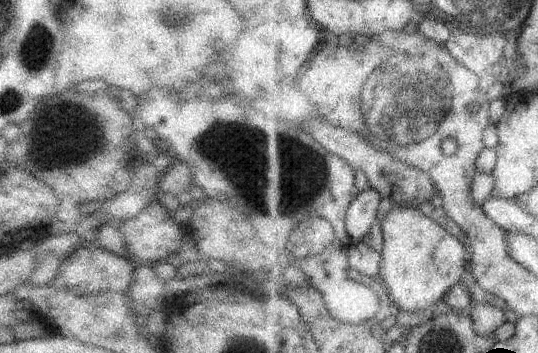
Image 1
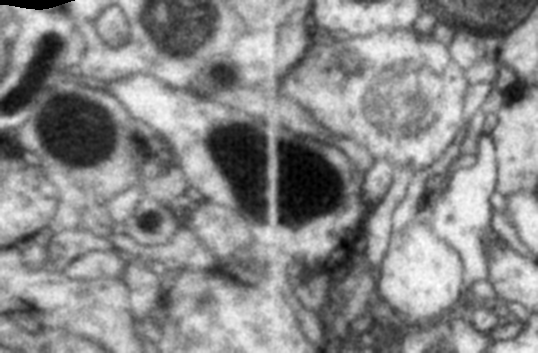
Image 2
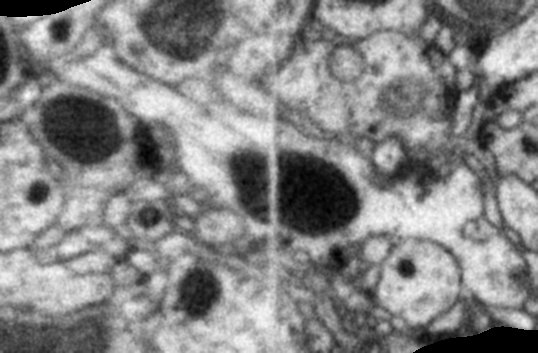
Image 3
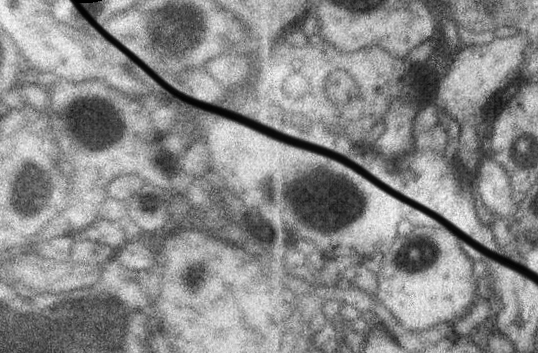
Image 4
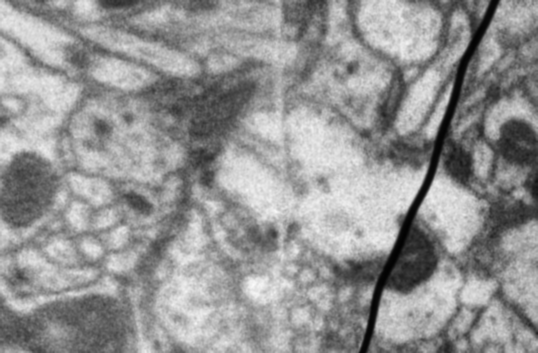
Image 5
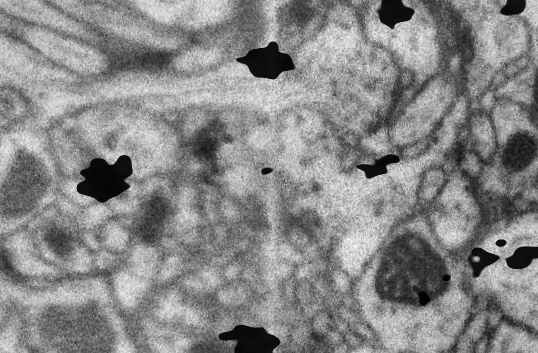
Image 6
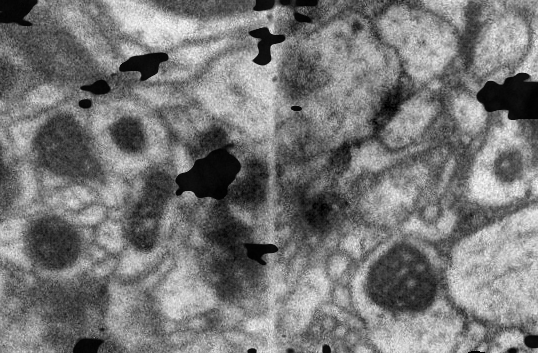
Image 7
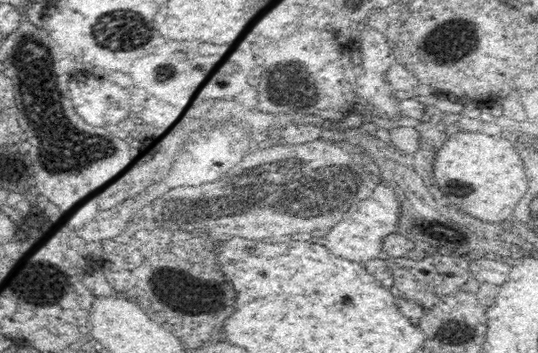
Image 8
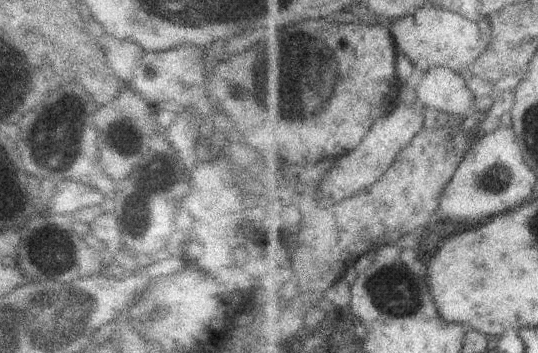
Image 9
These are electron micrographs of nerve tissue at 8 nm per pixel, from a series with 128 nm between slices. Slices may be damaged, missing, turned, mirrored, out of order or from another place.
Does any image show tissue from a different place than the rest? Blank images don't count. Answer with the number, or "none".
8

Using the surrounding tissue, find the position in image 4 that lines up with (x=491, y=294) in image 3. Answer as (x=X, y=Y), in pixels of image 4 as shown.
(x=498, y=283)

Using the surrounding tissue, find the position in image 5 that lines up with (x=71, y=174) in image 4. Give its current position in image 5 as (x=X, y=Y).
(x=72, y=179)

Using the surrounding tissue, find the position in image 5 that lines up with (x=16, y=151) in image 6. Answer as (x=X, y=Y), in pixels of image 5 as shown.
(x=19, y=152)

